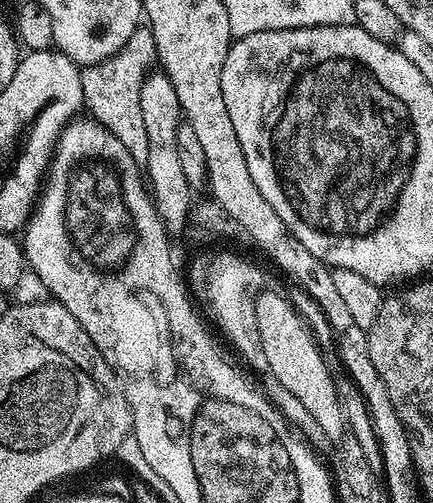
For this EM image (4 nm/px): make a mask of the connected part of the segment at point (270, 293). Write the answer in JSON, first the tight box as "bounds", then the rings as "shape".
{"bounds":[255,287,348,443],"shape":[[[270,287],[264,288],[255,300],[257,313],[257,329],[263,341],[264,353],[268,359],[270,376],[275,376],[277,385],[285,387],[290,394],[299,398],[306,410],[317,419],[318,425],[332,443],[338,443],[348,428],[345,408],[339,402],[339,389],[331,378],[331,369],[319,350],[313,334],[307,330],[299,313],[279,293]]]}

